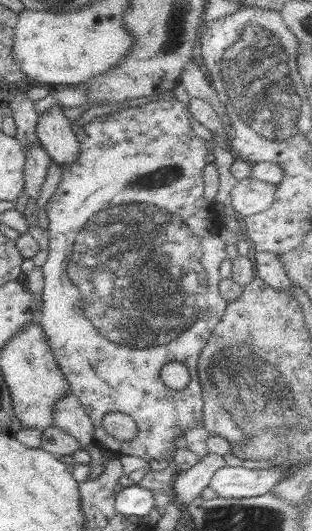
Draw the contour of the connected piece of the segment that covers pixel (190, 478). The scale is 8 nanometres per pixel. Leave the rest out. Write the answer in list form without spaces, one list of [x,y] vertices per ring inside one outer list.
[[[209,452],[190,470],[178,471],[174,475],[174,501],[186,508],[192,500],[200,497],[202,490],[210,485],[212,476],[224,466],[223,456]]]

